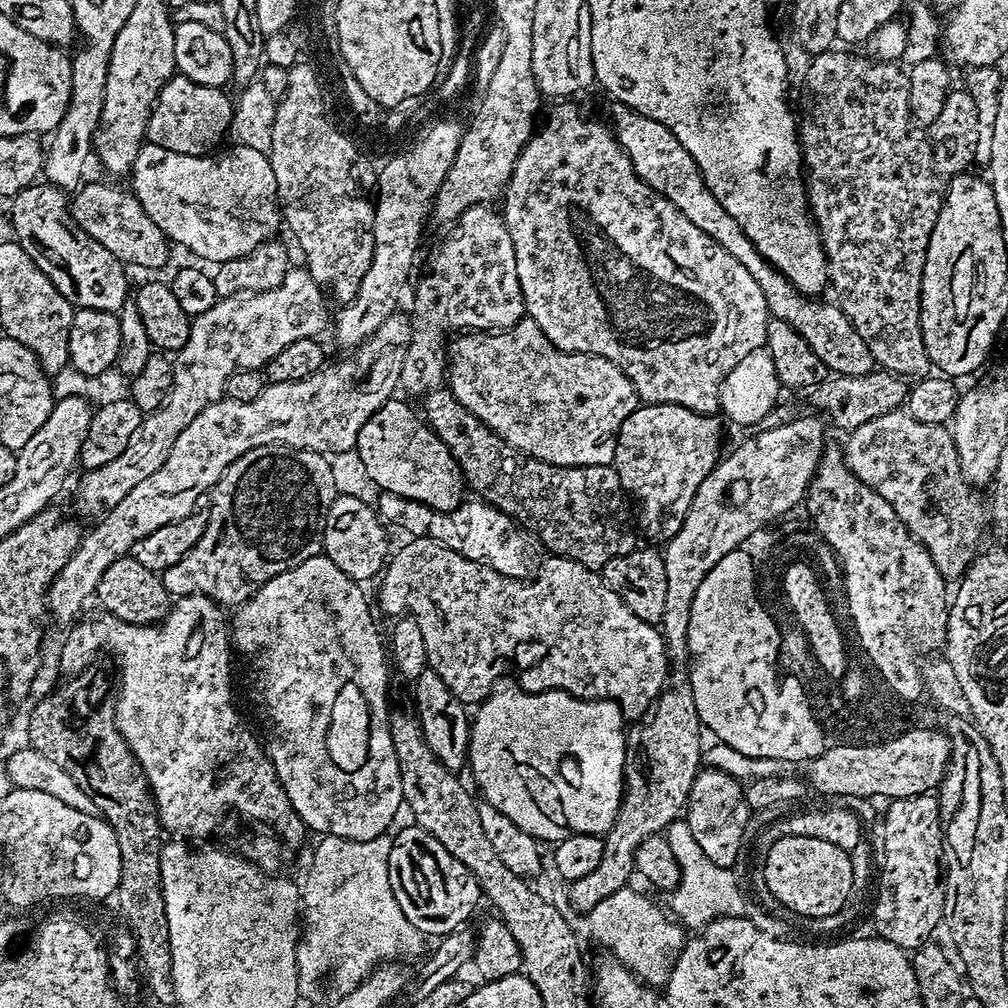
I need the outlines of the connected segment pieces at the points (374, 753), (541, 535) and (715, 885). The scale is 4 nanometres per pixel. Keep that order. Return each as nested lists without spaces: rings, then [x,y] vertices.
[[[321,554],[266,581],[249,600],[235,609],[236,620],[234,616],[230,624],[233,649],[239,655],[241,652],[242,655],[248,656],[249,666],[256,671],[256,692],[264,703],[264,712],[268,715],[273,730],[276,731],[276,736],[266,740],[266,751],[272,760],[280,785],[286,790],[293,810],[298,814],[298,818],[302,818],[305,829],[312,831],[313,828],[324,836],[341,836],[347,840],[369,840],[385,835],[389,831],[388,827],[391,826],[392,819],[399,814],[400,808],[402,812],[404,804],[398,758],[394,754],[394,742],[390,738],[388,729],[390,668],[386,663],[386,644],[383,639],[380,641],[380,632],[372,621],[371,610],[368,609],[368,600],[360,588],[363,587],[357,581],[342,574],[342,570],[338,570],[338,566],[334,566],[334,562],[330,562],[328,556]]]
[[[500,437],[497,440],[492,438],[492,444],[486,444],[486,442],[476,442],[476,444],[466,444],[466,454],[458,454],[460,456],[466,456],[466,466],[461,466],[460,470],[466,470],[466,475],[464,475],[465,485],[469,489],[472,488],[479,499],[484,500],[486,503],[492,505],[493,509],[502,514],[506,514],[510,519],[516,520],[518,524],[522,527],[532,532],[533,535],[537,537],[539,543],[549,548],[552,554],[556,556],[564,556],[568,560],[573,560],[578,562],[582,566],[593,570],[603,570],[606,566],[606,562],[610,562],[610,558],[618,558],[622,554],[630,554],[638,547],[638,540],[636,536],[632,533],[632,528],[628,525],[628,516],[624,513],[624,500],[626,501],[626,493],[620,486],[619,476],[616,473],[616,469],[613,468],[612,464],[599,464],[598,466],[558,466],[556,464],[551,464],[550,462],[542,462],[538,458],[533,456],[527,456],[525,452],[520,452],[514,446],[510,446]]]
[[[681,818],[665,829],[664,835],[670,844],[680,868],[679,886],[670,893],[669,911],[689,931],[697,932],[710,921],[723,916],[742,916],[747,913],[746,902],[733,869],[717,866],[707,858],[702,846],[694,839],[687,819]]]

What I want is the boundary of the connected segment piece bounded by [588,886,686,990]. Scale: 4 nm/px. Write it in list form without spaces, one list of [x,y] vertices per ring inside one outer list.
[[[629,886],[614,890],[610,898],[598,902],[598,906],[589,911],[592,920],[588,920],[588,932],[596,932],[596,936],[600,936],[599,947],[604,950],[609,948],[616,955],[613,956],[615,963],[629,968],[633,976],[660,990],[668,982],[672,961],[684,949],[686,932],[664,908],[660,909],[650,897],[635,892],[634,888]]]

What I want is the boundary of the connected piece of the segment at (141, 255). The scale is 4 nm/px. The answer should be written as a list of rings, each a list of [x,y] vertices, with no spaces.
[[[88,184],[85,188],[79,188],[75,189],[76,197],[71,197],[70,211],[74,222],[78,222],[78,226],[82,226],[82,230],[86,230],[90,238],[94,238],[94,242],[102,242],[102,246],[106,246],[106,250],[110,250],[110,254],[114,254],[114,258],[118,258],[125,266],[133,264],[136,268],[160,268],[167,262],[170,241],[163,230],[152,221],[150,214],[142,210],[142,202],[138,202],[135,192],[123,192],[112,184]]]

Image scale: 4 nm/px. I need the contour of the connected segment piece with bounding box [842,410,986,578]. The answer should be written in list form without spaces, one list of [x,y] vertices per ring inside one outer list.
[[[897,410],[858,426],[849,431],[846,438],[848,441],[842,444],[842,451],[848,469],[866,486],[870,486],[870,490],[882,494],[882,498],[886,498],[886,502],[894,506],[894,514],[898,514],[909,534],[926,549],[934,566],[943,576],[963,576],[981,547],[980,535],[984,532],[986,508],[985,505],[984,508],[980,505],[978,497],[972,496],[974,488],[962,474],[958,450],[954,446],[951,431],[943,424],[930,425],[927,422],[918,422],[908,415],[907,411]]]

